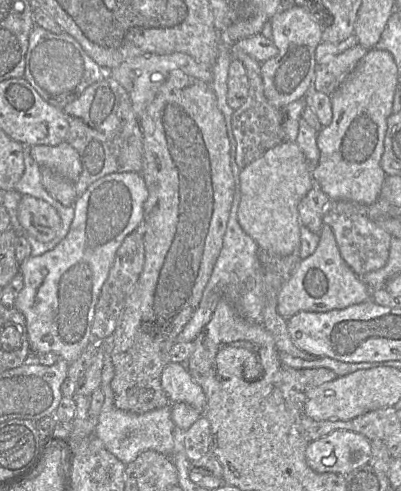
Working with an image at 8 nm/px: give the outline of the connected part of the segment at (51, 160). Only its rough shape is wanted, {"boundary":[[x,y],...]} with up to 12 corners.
{"boundary":[[67,142],[31,146],[40,167],[69,181],[82,171],[78,152]]}

